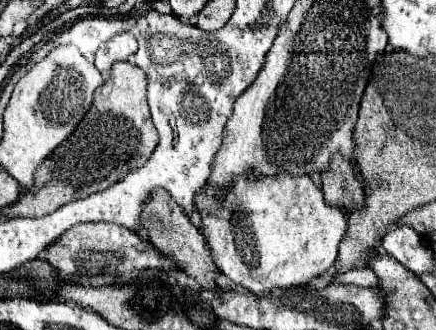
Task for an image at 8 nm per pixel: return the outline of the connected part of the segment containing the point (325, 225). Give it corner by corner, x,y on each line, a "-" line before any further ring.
238,175
224,191
214,183
204,183
204,187
194,195
194,205
200,213
202,227
200,233
210,249
214,265
236,285
254,291
256,295
270,291
270,287
292,287
304,285
312,277
322,275
338,257
338,245
346,233
346,215
324,201
322,189
314,185
308,175

